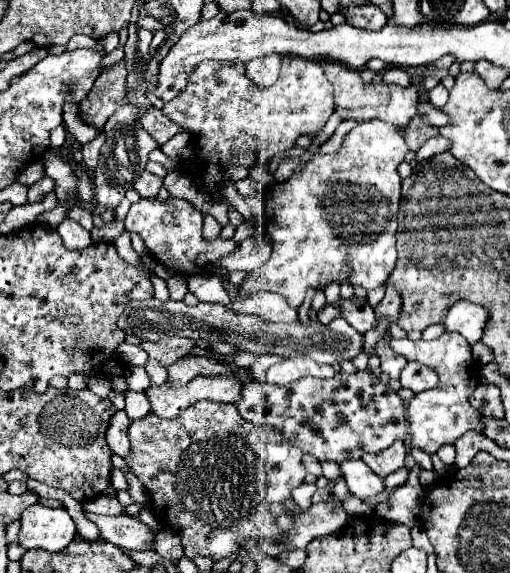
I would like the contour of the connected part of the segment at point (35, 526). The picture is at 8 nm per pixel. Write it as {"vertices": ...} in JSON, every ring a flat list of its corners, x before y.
{"vertices":[[33,504,21,516,19,544,25,548,61,552,73,542,75,534,75,522,65,508,47,508,43,504]]}

